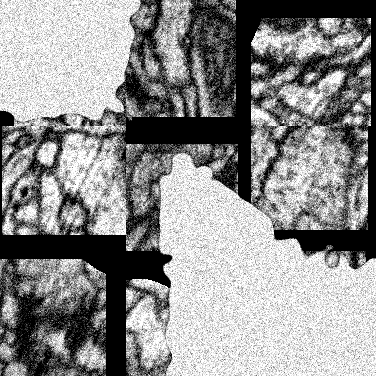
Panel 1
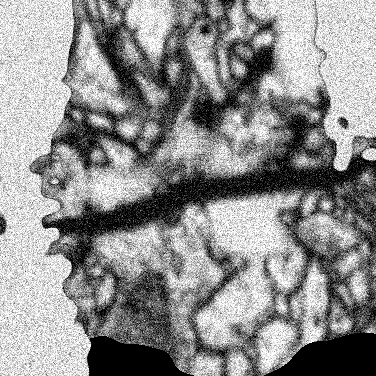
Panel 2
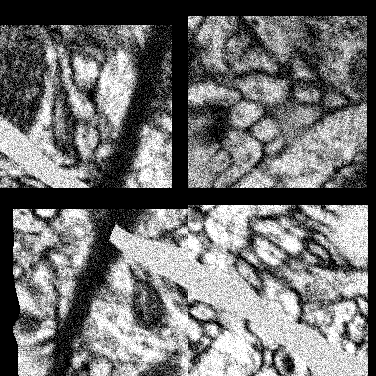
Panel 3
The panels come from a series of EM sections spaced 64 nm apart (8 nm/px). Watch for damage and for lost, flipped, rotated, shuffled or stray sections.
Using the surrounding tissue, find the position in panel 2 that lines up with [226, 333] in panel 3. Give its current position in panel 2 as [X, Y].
[244, 270]

